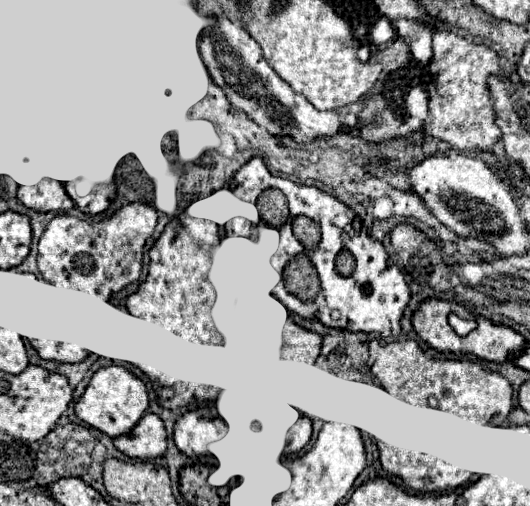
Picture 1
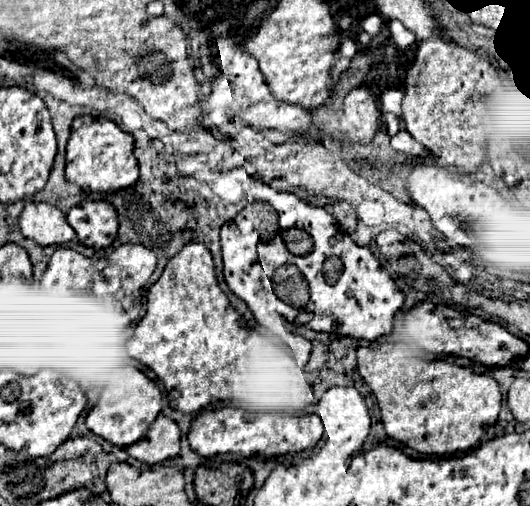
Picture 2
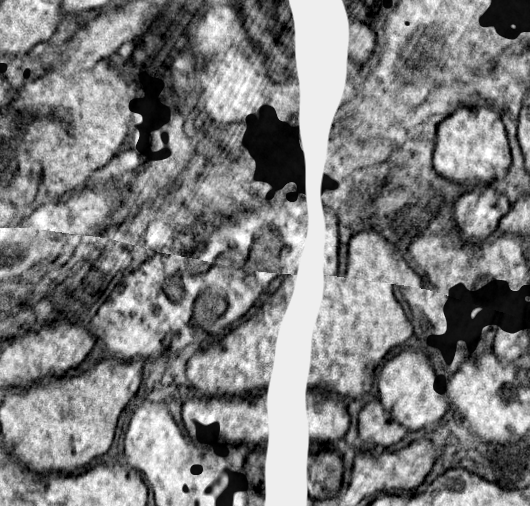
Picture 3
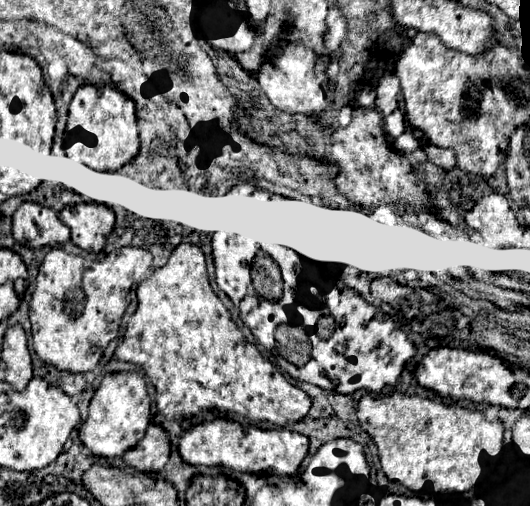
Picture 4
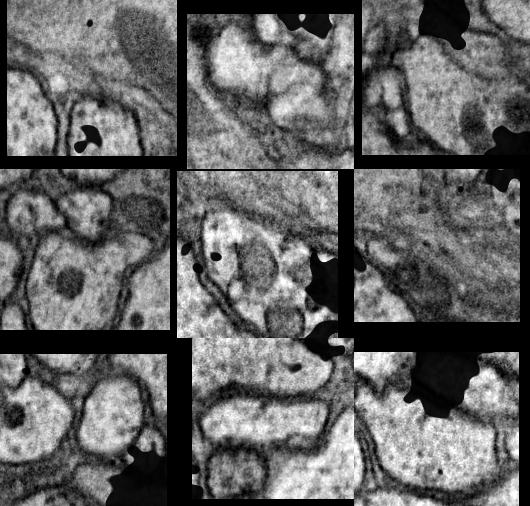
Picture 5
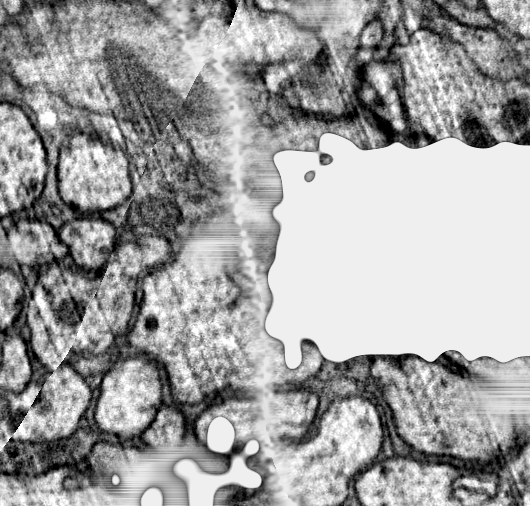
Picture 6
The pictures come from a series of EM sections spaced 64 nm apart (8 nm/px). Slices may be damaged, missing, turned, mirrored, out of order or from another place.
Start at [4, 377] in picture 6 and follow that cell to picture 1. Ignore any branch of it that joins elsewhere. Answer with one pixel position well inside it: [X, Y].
[9, 357]

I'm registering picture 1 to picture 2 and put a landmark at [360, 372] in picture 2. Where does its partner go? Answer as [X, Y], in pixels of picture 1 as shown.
[372, 371]

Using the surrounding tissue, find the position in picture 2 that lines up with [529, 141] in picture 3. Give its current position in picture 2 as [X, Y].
[45, 155]

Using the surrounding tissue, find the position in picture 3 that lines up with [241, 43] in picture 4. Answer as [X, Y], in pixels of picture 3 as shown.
[283, 58]

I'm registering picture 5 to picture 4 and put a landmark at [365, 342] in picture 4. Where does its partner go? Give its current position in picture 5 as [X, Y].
[362, 297]

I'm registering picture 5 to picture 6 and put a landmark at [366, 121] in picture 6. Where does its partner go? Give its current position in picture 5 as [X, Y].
[370, 126]

